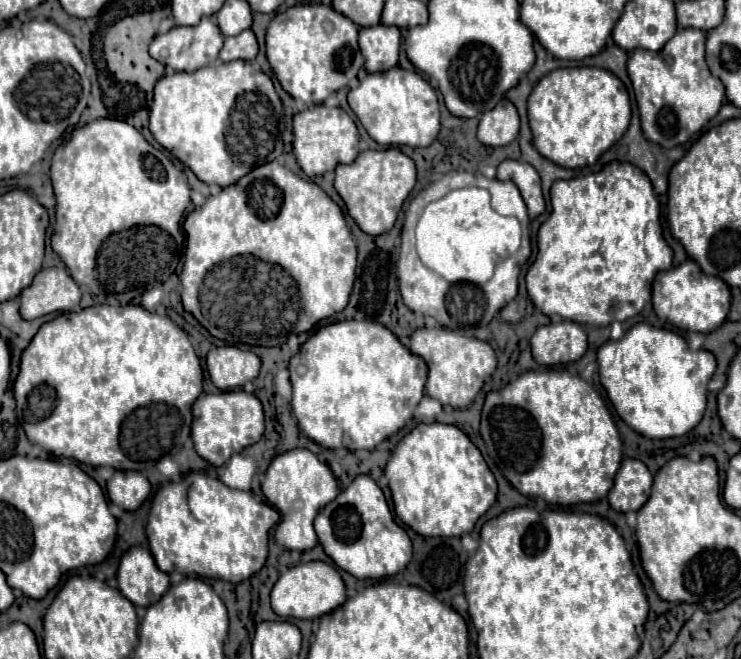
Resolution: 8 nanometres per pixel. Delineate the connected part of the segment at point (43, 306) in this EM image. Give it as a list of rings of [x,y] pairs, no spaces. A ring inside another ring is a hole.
[[[65,267],[41,269],[35,275],[33,283],[25,291],[21,291],[21,295],[19,295],[23,319],[37,319],[37,317],[53,313],[53,311],[73,311],[79,307],[79,301],[81,301],[81,289],[73,281],[73,277],[69,275],[69,271]]]

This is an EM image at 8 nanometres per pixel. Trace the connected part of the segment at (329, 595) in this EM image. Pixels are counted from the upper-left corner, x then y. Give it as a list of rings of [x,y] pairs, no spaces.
[[[309,561],[295,567],[289,567],[271,591],[271,607],[281,617],[297,619],[317,619],[345,601],[345,583],[337,569],[325,561]]]

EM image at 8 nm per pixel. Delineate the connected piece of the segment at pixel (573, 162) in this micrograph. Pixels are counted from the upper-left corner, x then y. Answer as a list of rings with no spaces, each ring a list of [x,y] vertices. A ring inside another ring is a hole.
[[[565,67],[547,73],[529,95],[535,149],[549,161],[577,169],[593,165],[629,127],[631,105],[617,75],[599,67]]]

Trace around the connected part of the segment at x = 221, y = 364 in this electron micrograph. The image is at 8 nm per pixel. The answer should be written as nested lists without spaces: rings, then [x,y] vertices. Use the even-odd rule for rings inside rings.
[[[213,347],[207,353],[209,377],[221,391],[243,387],[245,381],[253,381],[259,375],[259,367],[261,359],[253,351],[243,351],[239,347]]]

